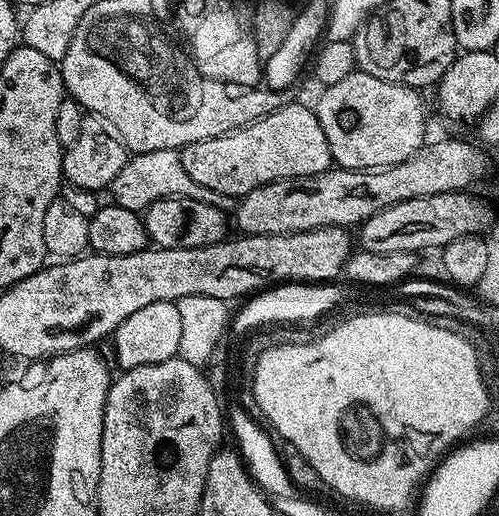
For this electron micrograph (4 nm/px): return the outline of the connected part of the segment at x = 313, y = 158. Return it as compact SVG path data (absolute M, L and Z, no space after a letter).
M302 102L284 106L256 122L225 132L216 138L192 142L181 149L181 153L184 170L188 170L188 178L192 178L192 182L204 186L207 193L214 195L215 192L218 196L234 196L233 198L247 196L254 188L264 186L268 182L290 180L294 176L315 176L326 172L332 166L328 138L324 138L318 113L313 107L305 108Z

